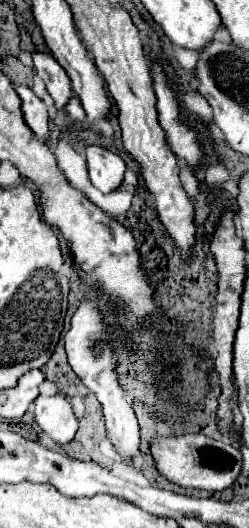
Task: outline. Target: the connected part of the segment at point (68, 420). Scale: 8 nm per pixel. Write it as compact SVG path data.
M39 396L35 400L35 422L39 430L59 446L69 444L77 432L73 408L61 396Z

